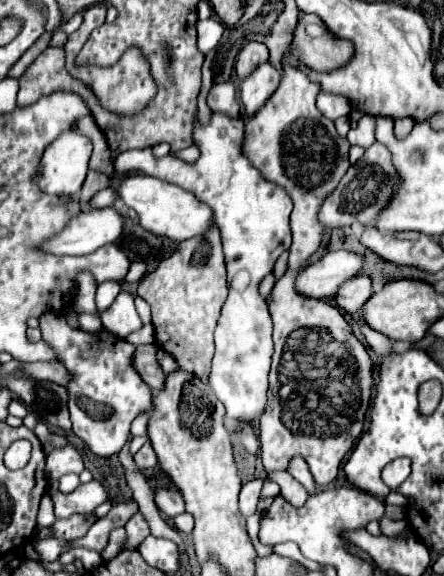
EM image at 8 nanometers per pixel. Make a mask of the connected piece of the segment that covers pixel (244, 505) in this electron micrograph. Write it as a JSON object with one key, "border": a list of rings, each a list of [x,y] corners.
{"border":[[[269,477],[251,479],[249,483],[243,485],[243,489],[241,489],[241,493],[239,493],[239,509],[241,509],[243,517],[249,517],[249,515],[255,513],[257,501],[259,501],[259,493],[261,493],[265,481],[269,481]]]}

